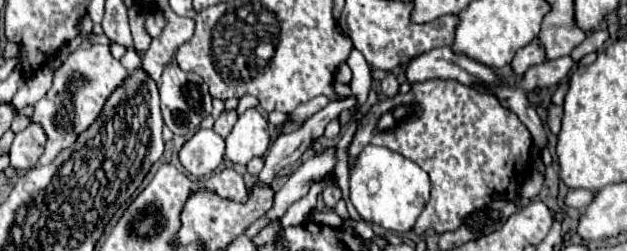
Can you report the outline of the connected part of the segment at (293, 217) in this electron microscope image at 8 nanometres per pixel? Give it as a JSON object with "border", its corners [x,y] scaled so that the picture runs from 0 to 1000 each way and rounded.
{"border":[[[517,709],[517,717],[501,725],[498,749],[494,749],[494,765],[491,765],[491,781],[466,813],[466,821],[459,829],[459,845],[450,861],[450,876],[447,876],[447,900],[450,900],[447,924],[450,924],[456,900],[482,892],[482,884],[485,884],[485,861],[488,861],[488,853],[504,817],[502,805],[507,773],[510,773],[510,757],[517,757],[520,741],[533,741],[533,733],[536,733],[536,717],[526,717],[526,709]]]}

